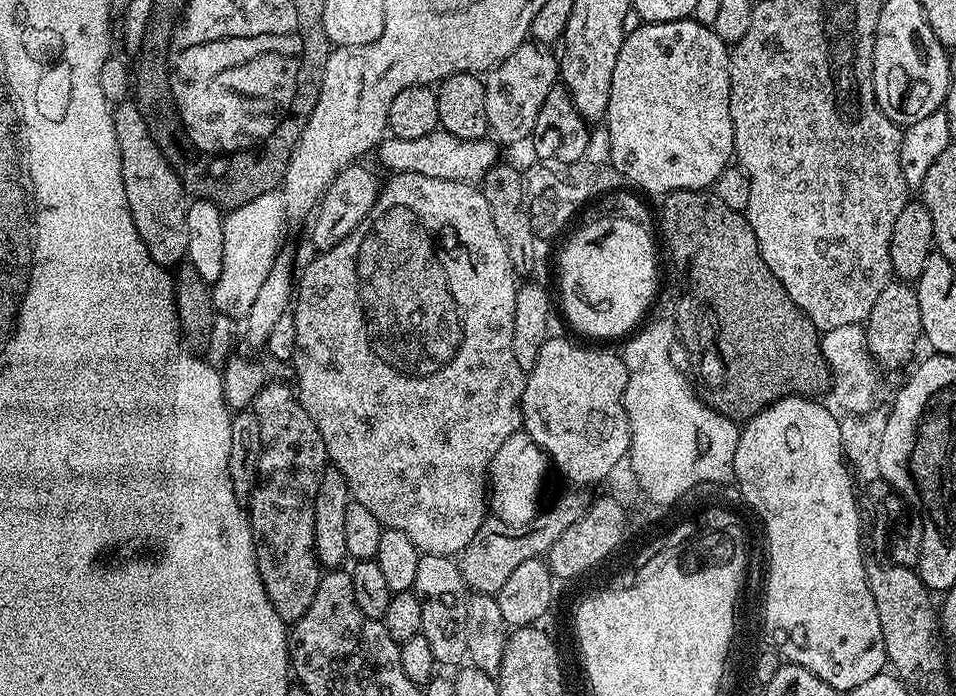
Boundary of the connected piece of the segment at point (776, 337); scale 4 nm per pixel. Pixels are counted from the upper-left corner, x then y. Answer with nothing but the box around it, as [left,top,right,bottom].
[658,188,830,422]

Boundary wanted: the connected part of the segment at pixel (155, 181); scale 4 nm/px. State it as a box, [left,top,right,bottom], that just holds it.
[112,102,189,269]

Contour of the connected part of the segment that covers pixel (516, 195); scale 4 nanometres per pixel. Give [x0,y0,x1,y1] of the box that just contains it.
[480,162,548,278]

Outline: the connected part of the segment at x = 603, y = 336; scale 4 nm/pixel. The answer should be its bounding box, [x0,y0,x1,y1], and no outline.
[560,214,660,340]

